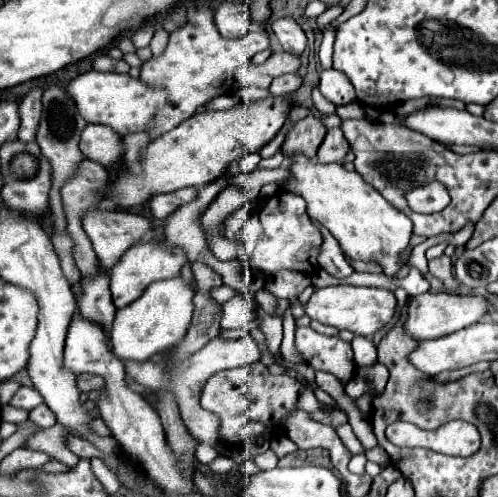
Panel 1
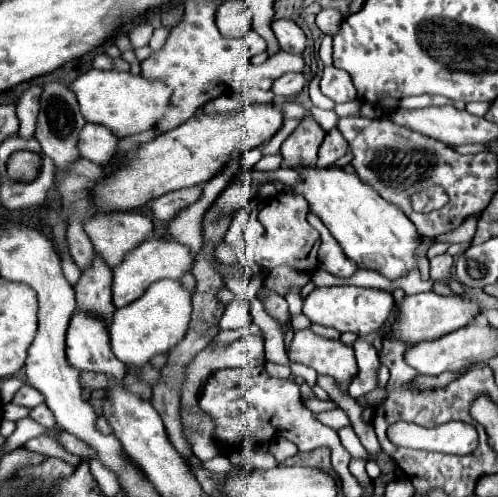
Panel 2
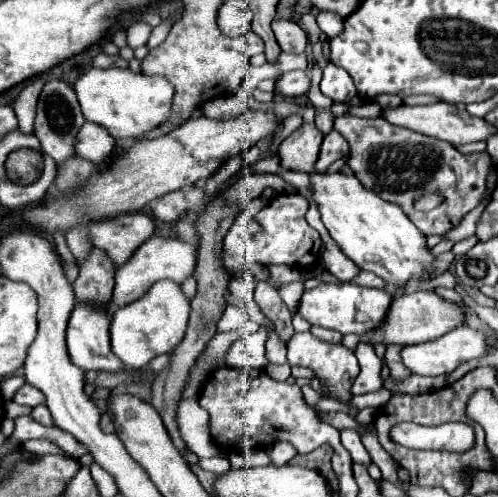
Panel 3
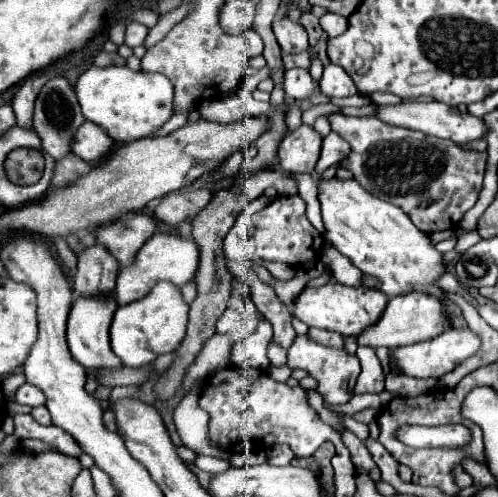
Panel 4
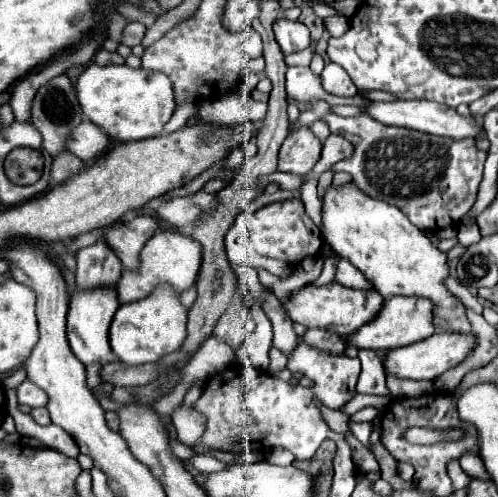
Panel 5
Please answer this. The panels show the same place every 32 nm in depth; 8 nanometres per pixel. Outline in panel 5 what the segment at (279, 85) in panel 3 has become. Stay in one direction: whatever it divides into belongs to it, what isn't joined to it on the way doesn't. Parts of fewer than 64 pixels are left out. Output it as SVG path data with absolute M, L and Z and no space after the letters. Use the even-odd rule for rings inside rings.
M288 68L286 72L286 94L290 100L296 102L314 102L314 100L326 100L328 104L346 104L346 98L328 96L324 88L320 88L320 78L312 74L310 68Z

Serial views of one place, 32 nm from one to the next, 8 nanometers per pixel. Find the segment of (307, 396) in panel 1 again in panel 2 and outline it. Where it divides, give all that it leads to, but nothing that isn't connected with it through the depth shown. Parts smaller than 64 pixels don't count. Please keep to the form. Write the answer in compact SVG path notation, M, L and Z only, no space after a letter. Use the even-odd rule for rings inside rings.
M316 397L303 399L303 405L315 414L339 408L338 405L332 400L322 401Z

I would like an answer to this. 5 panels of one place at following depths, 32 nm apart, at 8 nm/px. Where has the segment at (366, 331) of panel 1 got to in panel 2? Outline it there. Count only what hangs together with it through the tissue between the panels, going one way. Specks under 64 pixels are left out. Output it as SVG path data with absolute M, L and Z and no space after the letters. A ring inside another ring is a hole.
M358 286L314 288L314 292L304 300L302 308L302 312L310 318L310 322L338 328L338 332L354 332L356 336L376 334L390 320L392 310L394 310L394 296L390 292Z

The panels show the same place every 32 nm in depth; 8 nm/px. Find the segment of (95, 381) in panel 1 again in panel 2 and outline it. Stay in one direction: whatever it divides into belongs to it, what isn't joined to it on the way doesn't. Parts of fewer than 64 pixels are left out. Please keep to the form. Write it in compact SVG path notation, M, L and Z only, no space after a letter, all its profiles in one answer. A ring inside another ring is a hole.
M82 372L80 374L80 384L82 388L90 388L90 390L102 390L110 384L110 380L106 380L104 374L94 374L94 372Z

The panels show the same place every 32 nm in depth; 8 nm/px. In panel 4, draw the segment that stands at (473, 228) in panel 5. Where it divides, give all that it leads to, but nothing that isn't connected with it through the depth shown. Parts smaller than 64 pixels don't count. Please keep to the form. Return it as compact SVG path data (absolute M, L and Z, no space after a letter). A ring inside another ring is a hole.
M477 230L463 234L457 239L455 249L460 255L464 254L469 248L474 246L481 240Z

